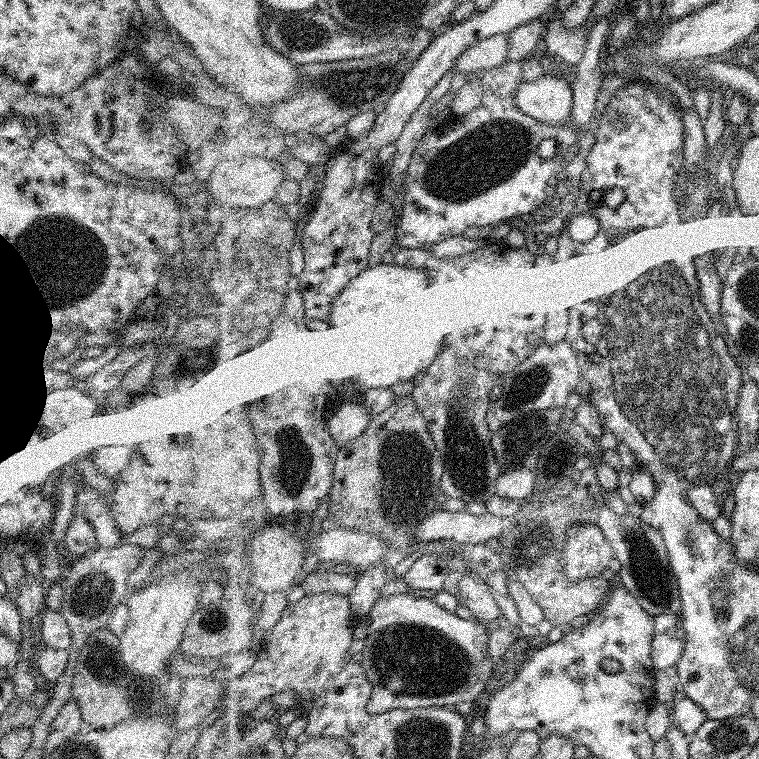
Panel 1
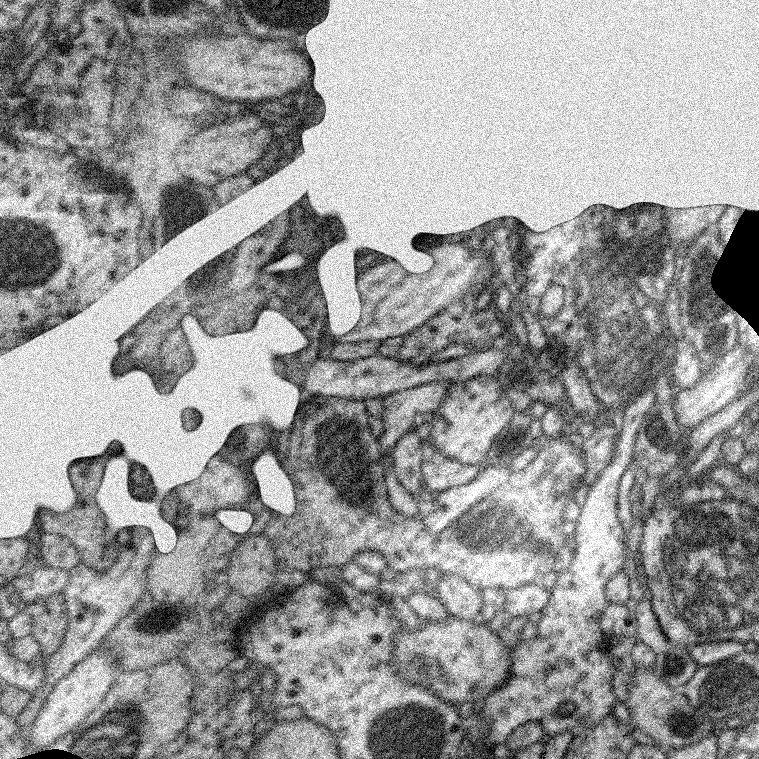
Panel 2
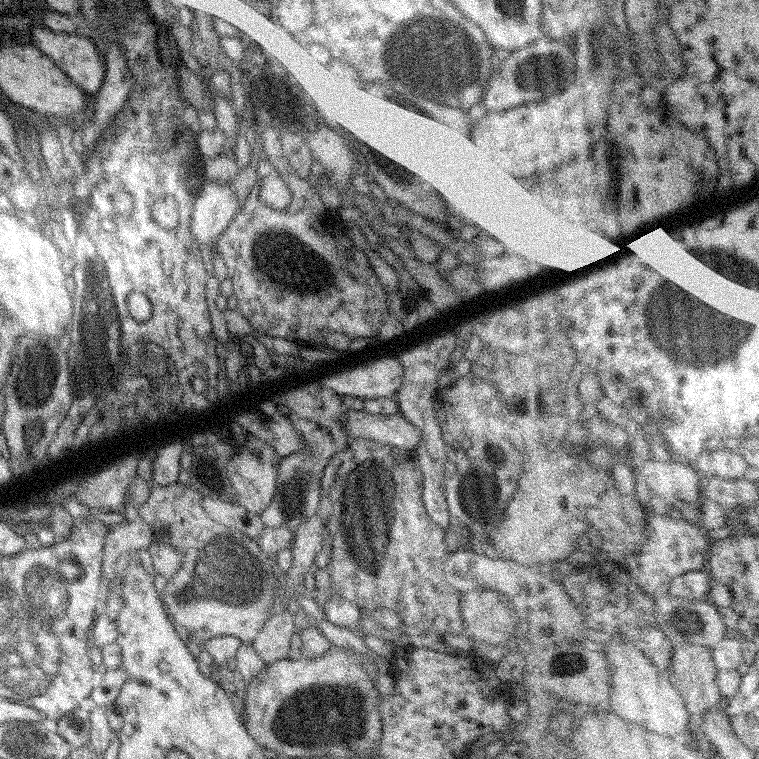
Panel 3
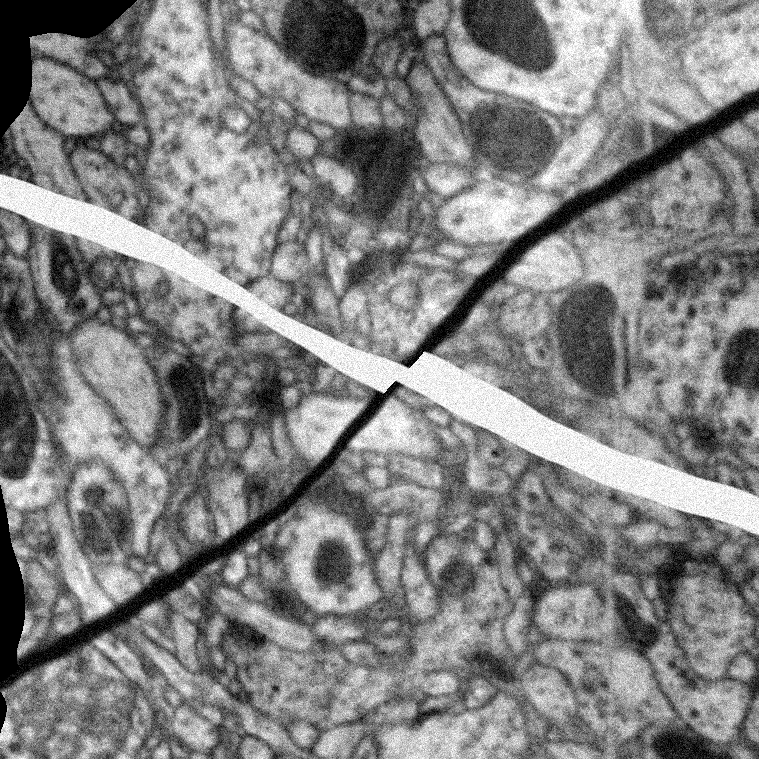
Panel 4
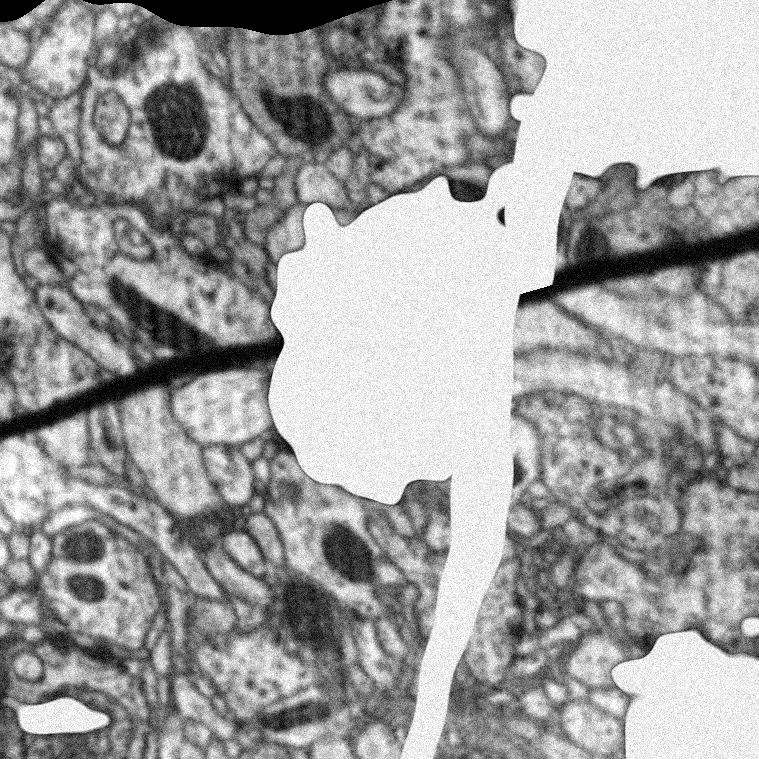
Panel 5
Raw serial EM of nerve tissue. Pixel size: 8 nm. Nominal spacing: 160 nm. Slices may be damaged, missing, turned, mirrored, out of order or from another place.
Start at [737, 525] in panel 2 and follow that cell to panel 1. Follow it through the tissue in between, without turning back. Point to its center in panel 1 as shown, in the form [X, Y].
[660, 374]

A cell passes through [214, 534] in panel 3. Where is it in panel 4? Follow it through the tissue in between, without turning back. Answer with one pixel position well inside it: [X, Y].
[465, 634]

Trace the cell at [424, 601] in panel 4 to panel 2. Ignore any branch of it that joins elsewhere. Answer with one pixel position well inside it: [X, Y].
[400, 407]

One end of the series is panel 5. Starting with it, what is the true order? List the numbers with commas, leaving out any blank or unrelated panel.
5, 4, 2, 3, 1

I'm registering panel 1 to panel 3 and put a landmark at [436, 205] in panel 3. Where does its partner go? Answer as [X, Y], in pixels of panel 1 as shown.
[347, 106]

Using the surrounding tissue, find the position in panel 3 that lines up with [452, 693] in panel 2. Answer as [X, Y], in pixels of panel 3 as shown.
[288, 743]

